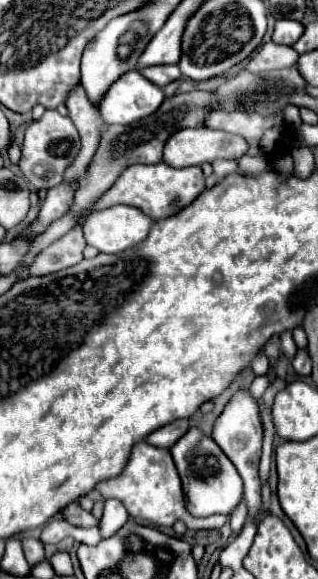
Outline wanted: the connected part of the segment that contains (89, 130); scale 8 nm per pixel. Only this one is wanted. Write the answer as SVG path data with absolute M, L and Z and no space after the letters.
M81 85L71 91L65 105L69 109L69 117L73 119L75 127L79 129L79 135L81 135L81 153L77 155L75 163L65 171L65 181L77 181L87 171L87 165L91 163L91 159L99 147L103 119L101 119L99 111L87 99Z

